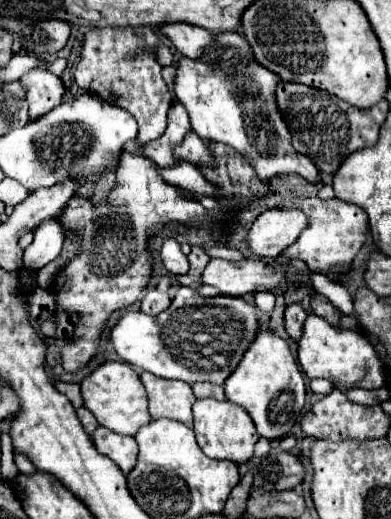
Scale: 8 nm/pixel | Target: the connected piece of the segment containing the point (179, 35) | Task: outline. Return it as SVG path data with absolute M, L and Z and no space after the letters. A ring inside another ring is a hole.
M161 24L159 32L163 36L167 36L173 46L187 58L197 58L203 54L203 48L207 44L211 44L213 40L213 32L199 28L199 26L191 26L191 24Z

